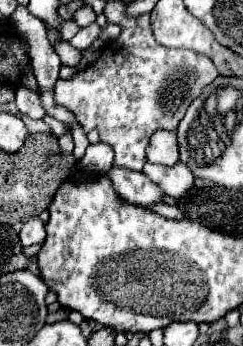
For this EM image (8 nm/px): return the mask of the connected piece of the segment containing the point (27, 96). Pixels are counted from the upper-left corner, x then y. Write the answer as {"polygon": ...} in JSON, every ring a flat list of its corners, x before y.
{"polygon":[[19,86,17,88,17,108,21,114,27,114,27,116,33,116,33,118,43,118,45,116,45,110,41,108,41,102,39,102,39,96,31,90,27,90,25,86]]}

